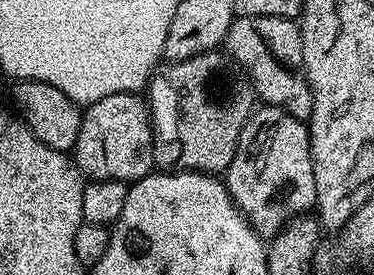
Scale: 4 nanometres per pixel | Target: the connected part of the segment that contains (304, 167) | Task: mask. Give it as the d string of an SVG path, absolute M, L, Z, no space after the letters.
M267 104L253 109L248 123L242 128L234 160L230 160L227 170L222 175L222 181L227 186L234 204L243 212L256 233L265 240L275 238L276 233L293 218L307 215L316 205L316 189L310 136L305 119L295 118L290 116L288 110Z

